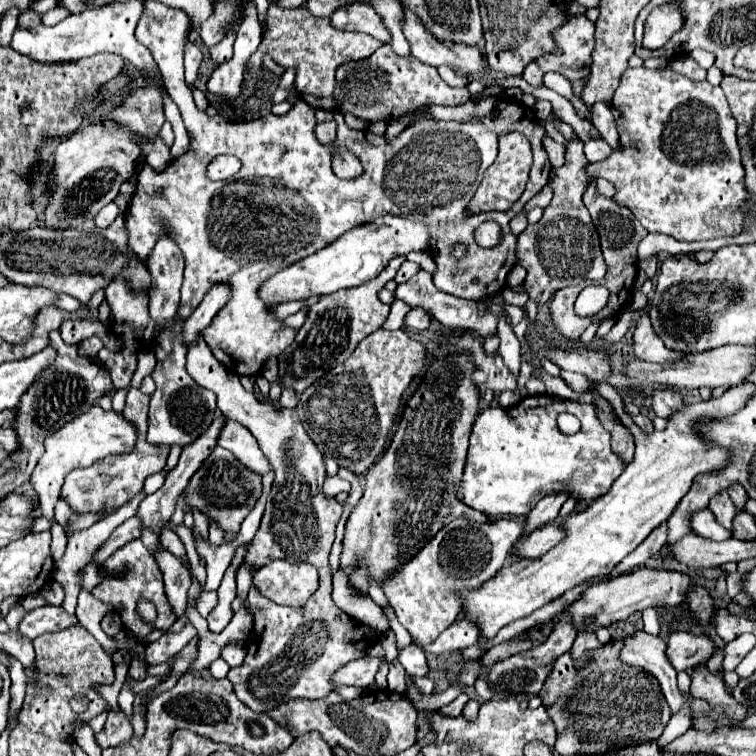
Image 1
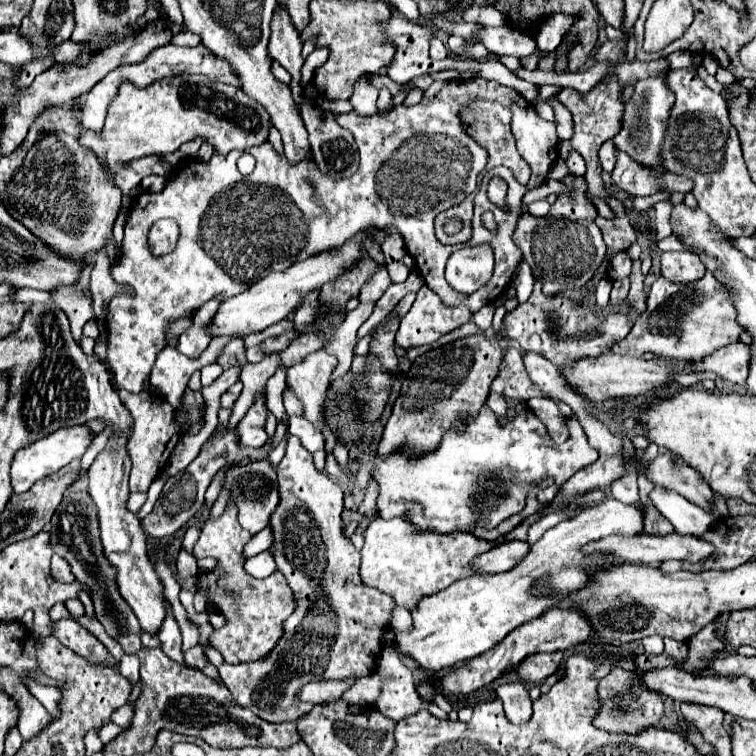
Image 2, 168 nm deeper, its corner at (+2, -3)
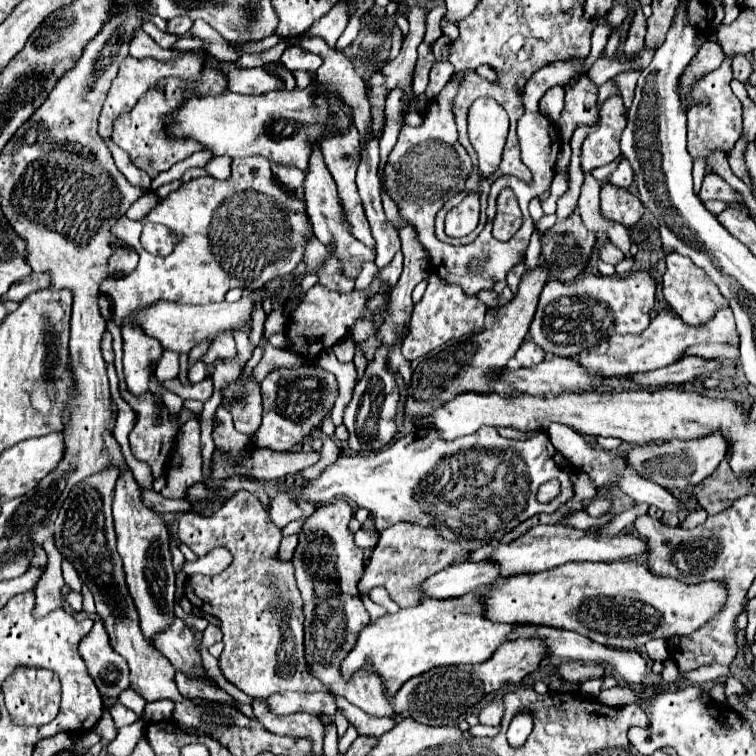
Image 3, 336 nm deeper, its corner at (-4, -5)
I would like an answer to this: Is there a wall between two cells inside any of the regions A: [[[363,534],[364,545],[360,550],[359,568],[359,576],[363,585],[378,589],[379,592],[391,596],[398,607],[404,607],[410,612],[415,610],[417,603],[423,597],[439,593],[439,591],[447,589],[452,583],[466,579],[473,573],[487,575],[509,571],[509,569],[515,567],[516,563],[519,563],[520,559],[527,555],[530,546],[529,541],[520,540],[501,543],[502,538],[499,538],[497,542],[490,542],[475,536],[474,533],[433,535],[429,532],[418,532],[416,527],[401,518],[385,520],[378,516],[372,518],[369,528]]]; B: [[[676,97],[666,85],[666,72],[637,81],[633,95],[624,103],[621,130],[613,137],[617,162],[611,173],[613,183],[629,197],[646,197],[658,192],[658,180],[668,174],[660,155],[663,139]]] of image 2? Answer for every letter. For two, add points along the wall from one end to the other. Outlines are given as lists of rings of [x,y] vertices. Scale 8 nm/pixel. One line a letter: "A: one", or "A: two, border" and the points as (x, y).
A: two, border (500, 543), (497, 542), (490, 549), (483, 551), (470, 561), (469, 566), (473, 572)
B: two, border (617, 150), (624, 152), (644, 166), (657, 180)

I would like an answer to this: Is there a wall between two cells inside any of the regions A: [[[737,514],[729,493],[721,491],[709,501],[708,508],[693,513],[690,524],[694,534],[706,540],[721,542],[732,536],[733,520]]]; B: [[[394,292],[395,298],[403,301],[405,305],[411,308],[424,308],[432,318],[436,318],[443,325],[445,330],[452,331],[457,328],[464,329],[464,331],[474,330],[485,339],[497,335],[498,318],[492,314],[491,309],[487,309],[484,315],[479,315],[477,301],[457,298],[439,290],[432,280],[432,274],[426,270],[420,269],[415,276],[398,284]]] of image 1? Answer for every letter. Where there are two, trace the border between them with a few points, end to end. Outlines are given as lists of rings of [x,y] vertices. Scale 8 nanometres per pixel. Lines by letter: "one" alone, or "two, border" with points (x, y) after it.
A: two, border (707, 509), (718, 521), (730, 533)
B: one

